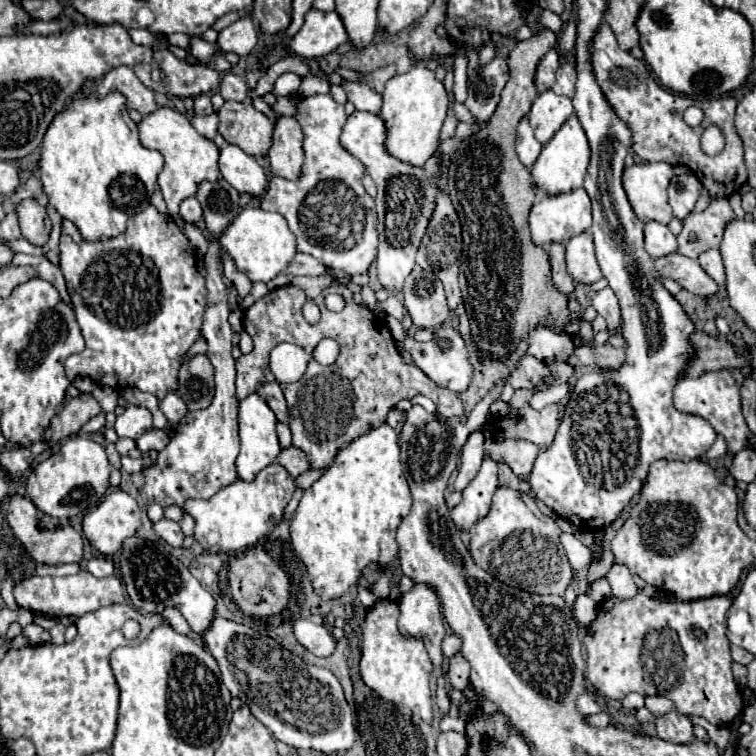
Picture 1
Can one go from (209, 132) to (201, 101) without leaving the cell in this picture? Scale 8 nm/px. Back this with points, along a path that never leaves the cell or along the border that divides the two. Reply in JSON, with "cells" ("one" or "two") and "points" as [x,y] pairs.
{"cells":"two","points":[[195,115],[208,116],[209,114],[214,113]]}

